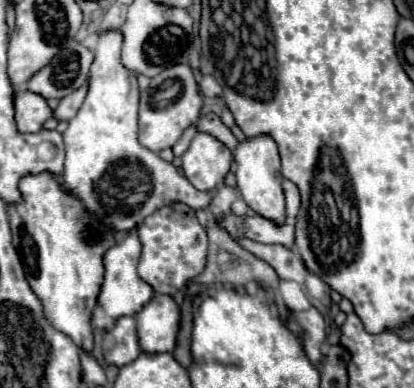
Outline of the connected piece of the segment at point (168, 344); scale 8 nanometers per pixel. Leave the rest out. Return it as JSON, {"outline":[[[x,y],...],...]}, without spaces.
{"outline":[[[155,295],[137,313],[141,349],[147,353],[173,353],[179,333],[181,311],[171,295]]]}

